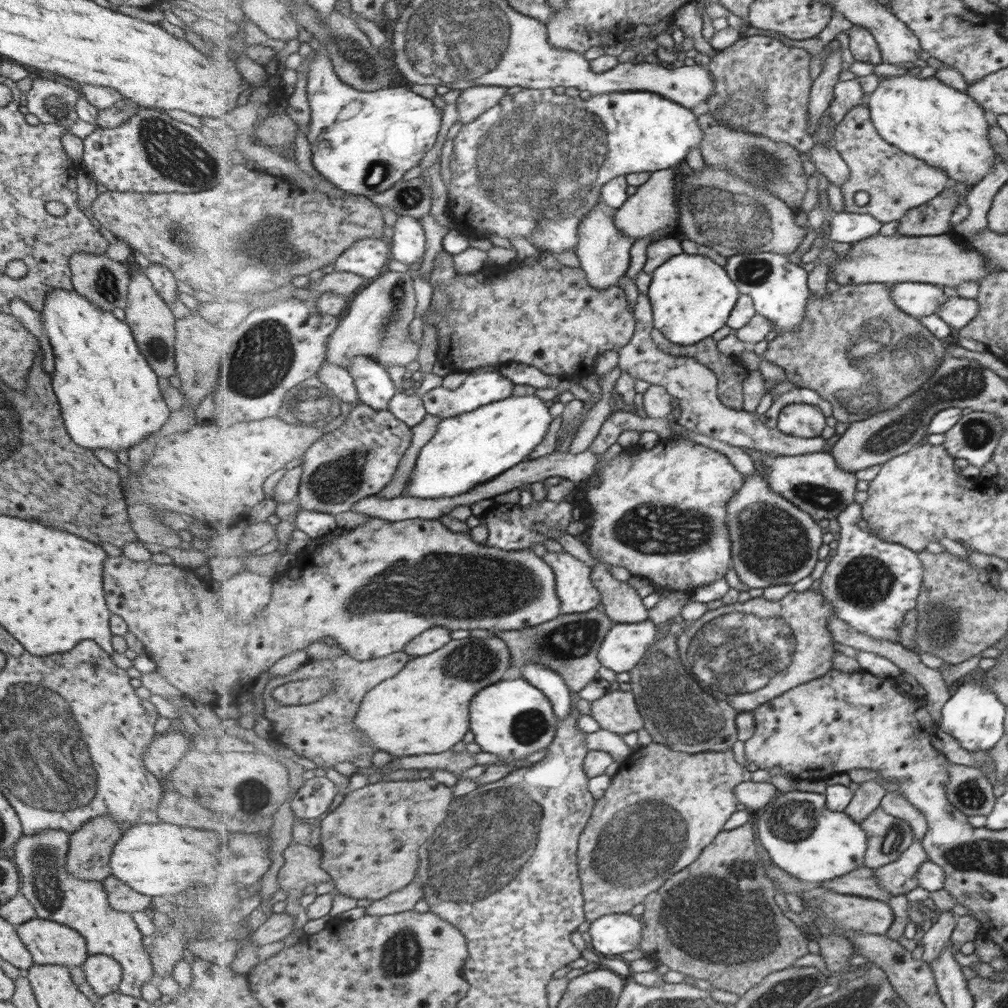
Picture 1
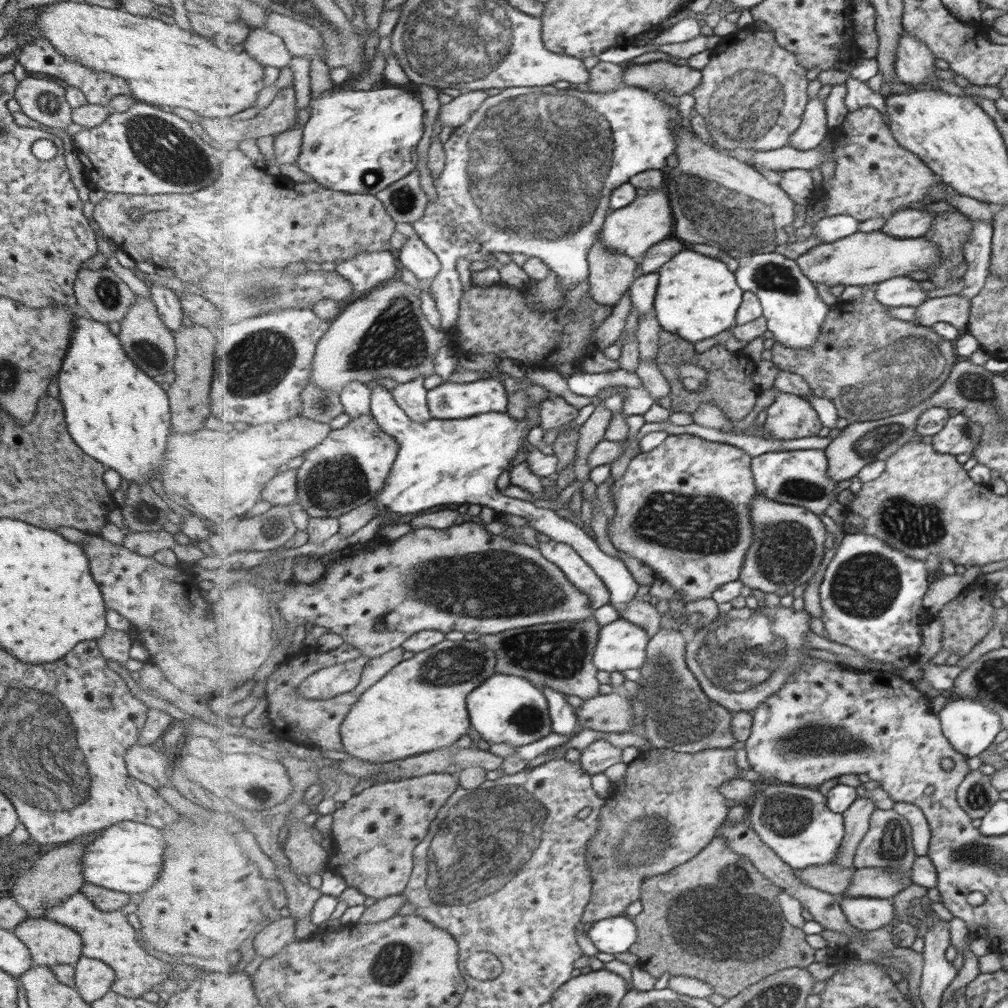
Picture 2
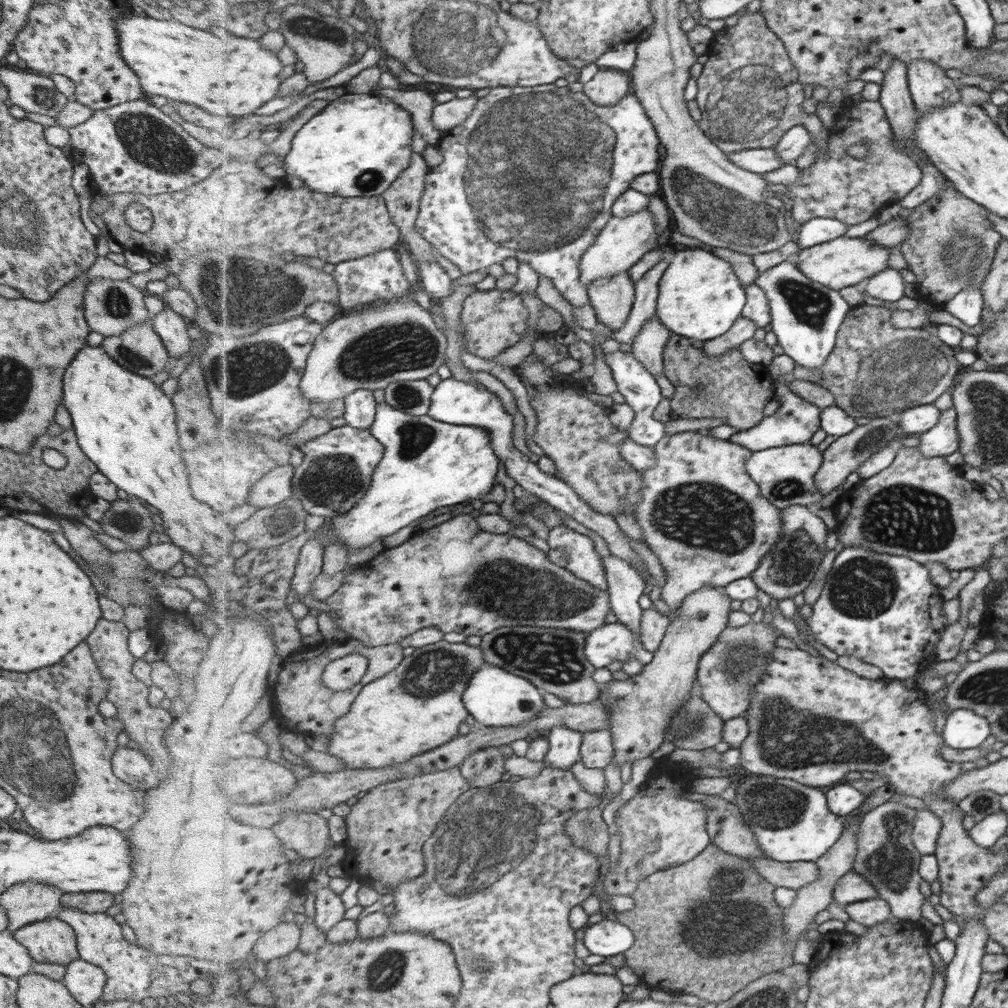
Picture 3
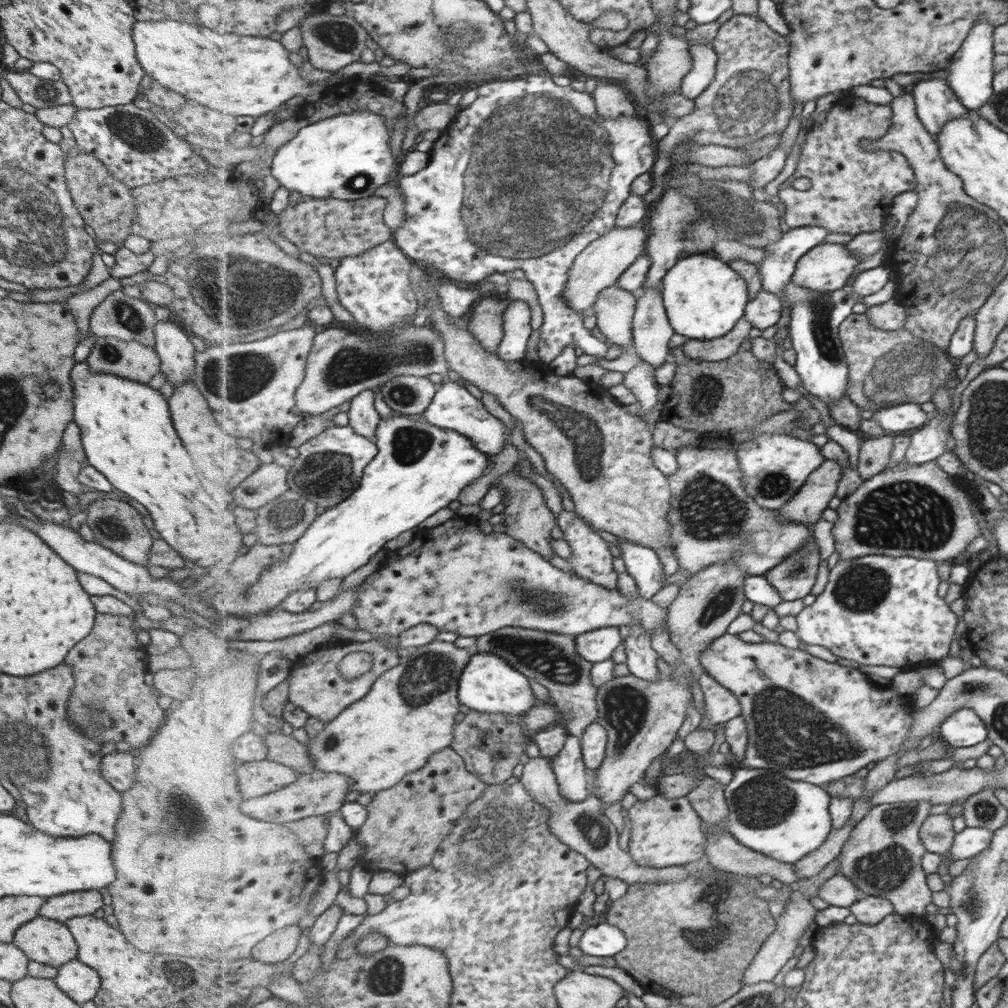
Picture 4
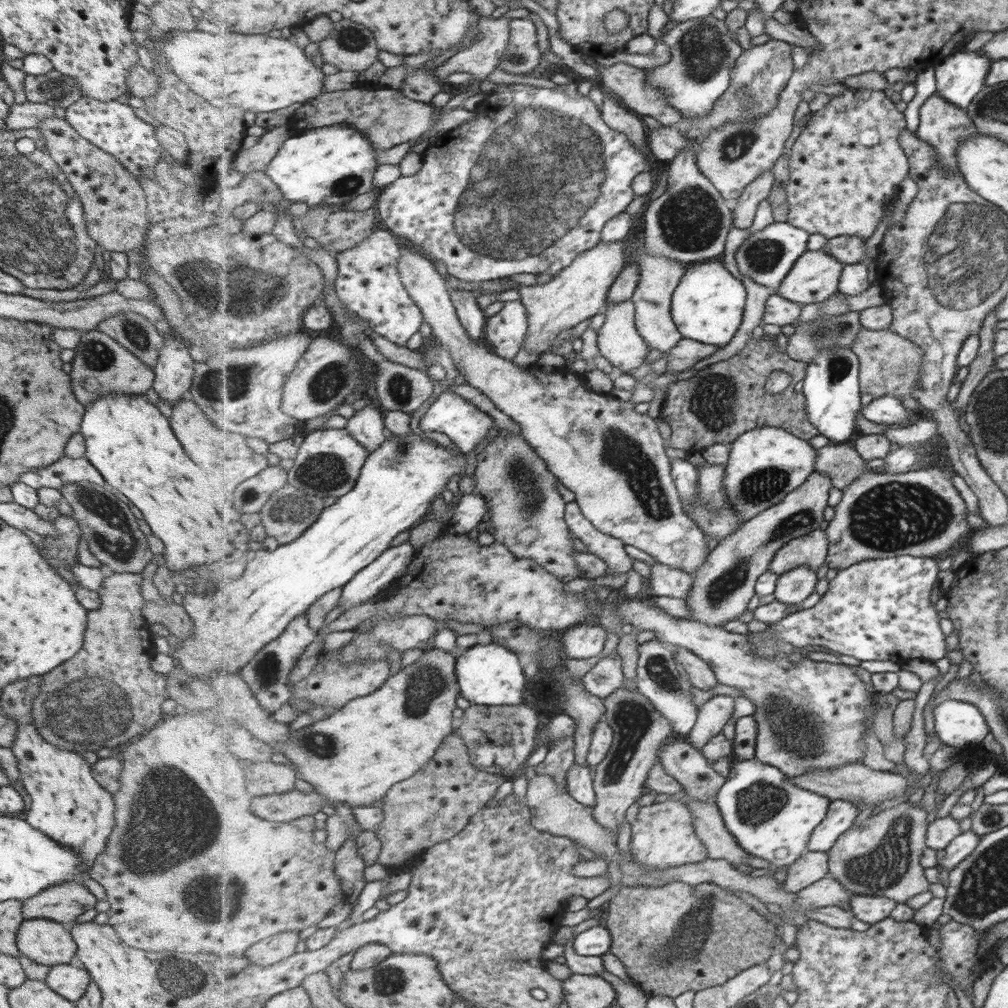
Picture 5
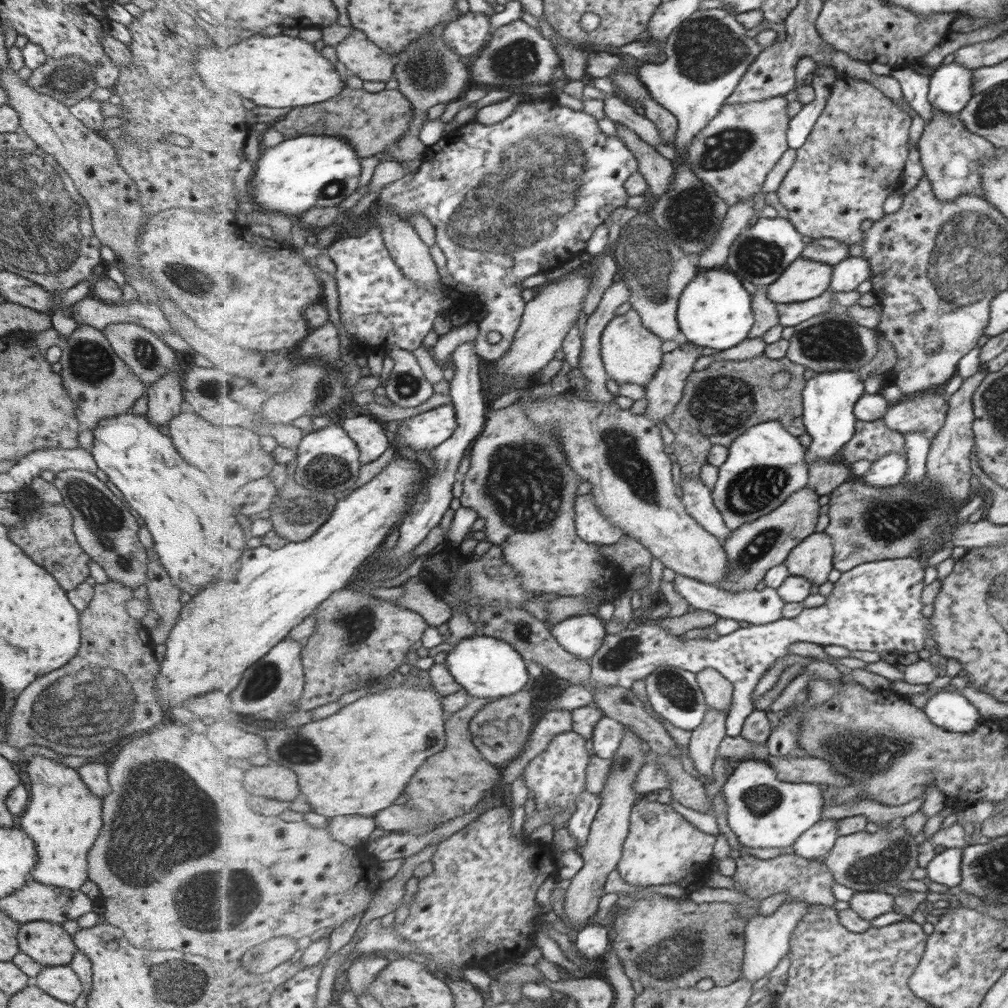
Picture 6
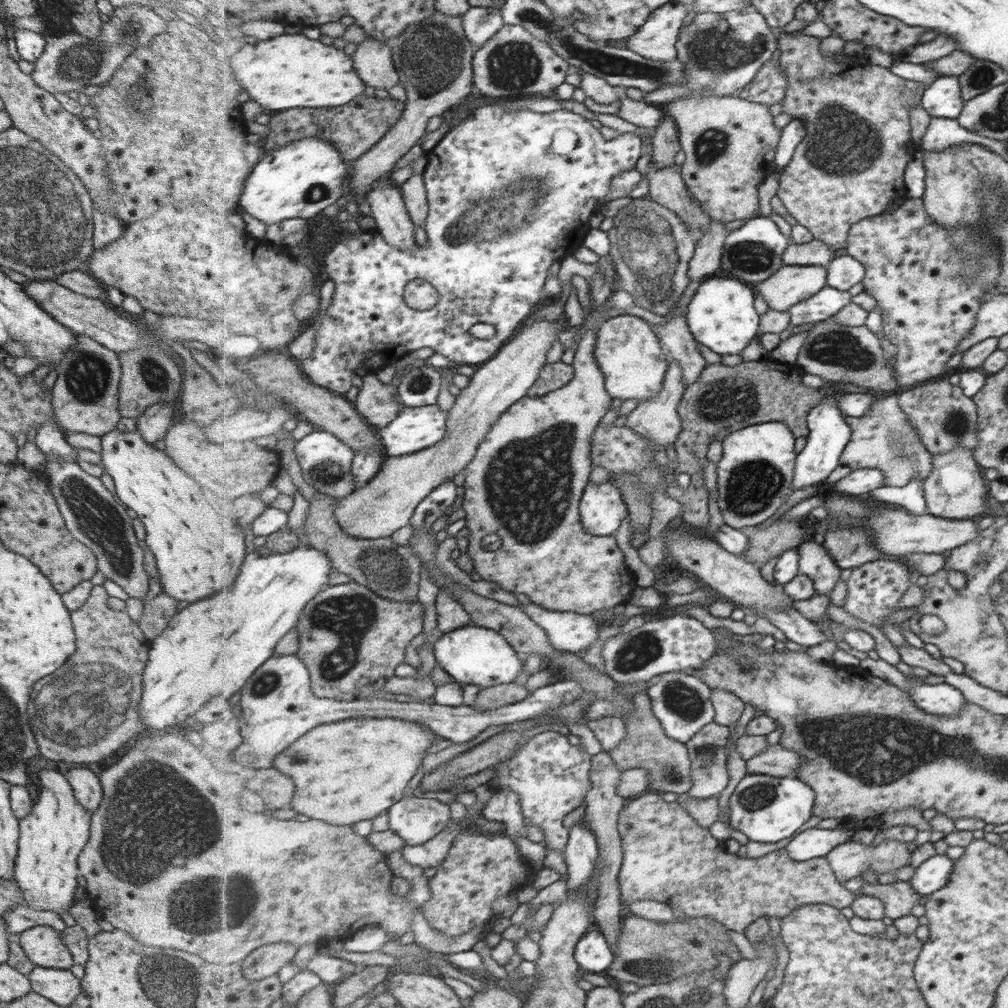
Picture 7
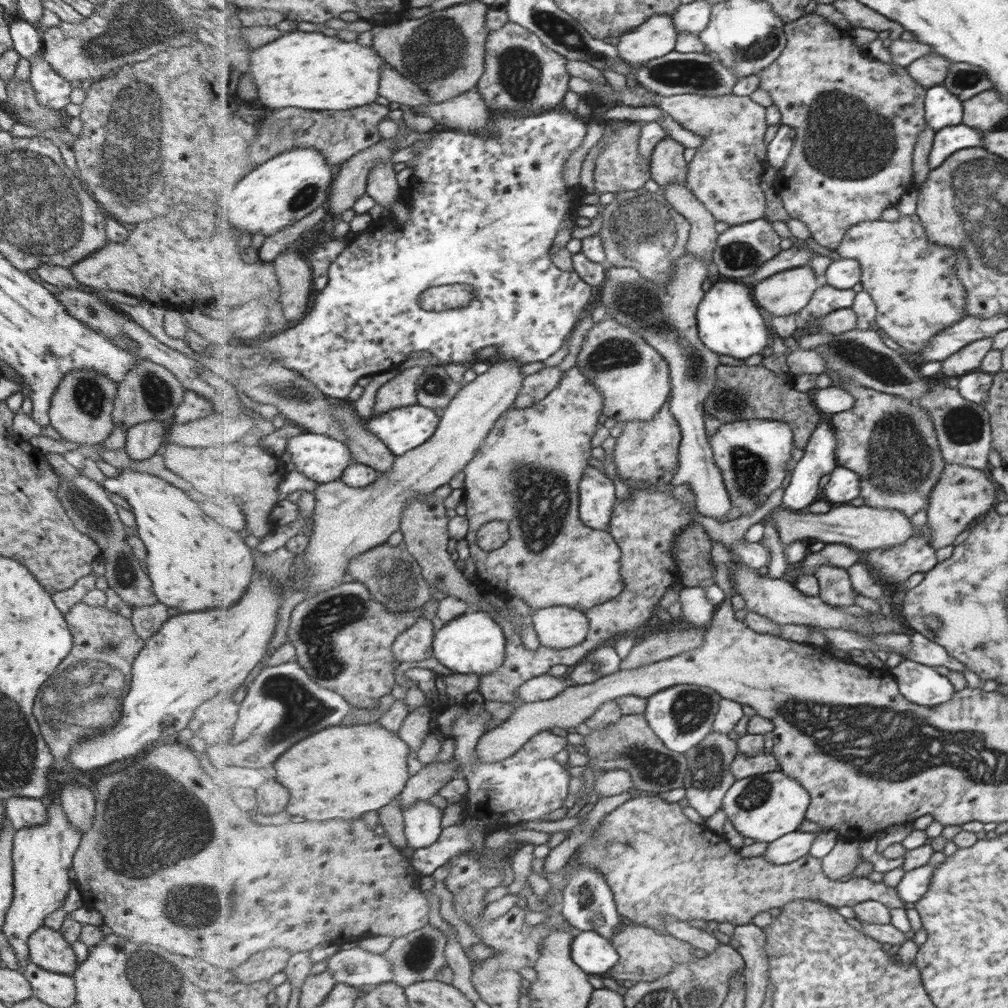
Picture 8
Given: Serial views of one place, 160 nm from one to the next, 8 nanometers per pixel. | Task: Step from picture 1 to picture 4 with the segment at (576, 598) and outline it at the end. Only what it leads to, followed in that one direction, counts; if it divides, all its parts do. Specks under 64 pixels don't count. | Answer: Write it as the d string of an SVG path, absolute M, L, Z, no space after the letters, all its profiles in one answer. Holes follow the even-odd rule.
M561 510L557 519L564 540L568 542L568 546L572 549L572 557L567 560L572 570L580 577L605 588L611 590L618 588L619 573L613 566L613 554L611 554L611 548L609 548L607 541L595 533L585 521L577 518L573 512Z

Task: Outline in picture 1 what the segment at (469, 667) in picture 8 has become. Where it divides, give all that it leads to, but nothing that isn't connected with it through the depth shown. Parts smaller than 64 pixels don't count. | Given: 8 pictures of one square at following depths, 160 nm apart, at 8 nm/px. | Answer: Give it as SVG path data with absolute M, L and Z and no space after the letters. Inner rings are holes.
M522 676L514 680L500 680L480 690L471 703L470 719L475 742L481 750L500 756L501 762L525 759L543 748L547 749L558 733L559 719L554 711L554 703L542 690L539 690L539 687Z

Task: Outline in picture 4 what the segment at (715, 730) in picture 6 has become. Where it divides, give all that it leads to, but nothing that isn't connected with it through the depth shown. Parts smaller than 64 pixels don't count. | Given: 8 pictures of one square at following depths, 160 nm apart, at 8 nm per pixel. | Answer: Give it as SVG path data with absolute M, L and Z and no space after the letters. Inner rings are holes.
M706 670L698 680L704 694L706 713L699 723L699 729L709 729L715 724L726 724L731 719L742 716L742 703L732 690L723 686Z

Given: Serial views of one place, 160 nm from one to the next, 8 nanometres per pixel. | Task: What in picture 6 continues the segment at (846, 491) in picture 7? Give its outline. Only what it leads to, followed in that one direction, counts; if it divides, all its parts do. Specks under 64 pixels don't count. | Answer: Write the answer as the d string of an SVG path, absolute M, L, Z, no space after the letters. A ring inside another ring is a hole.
M888 454L872 463L860 478L871 486L893 486L899 484L907 470L906 455Z

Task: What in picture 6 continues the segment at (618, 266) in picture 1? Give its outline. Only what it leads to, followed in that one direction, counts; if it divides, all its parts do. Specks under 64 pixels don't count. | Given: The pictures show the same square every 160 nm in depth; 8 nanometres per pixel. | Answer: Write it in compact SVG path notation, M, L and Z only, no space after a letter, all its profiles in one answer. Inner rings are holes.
M632 307L623 315L616 316L602 334L602 358L609 378L619 384L649 385L665 361L661 352L662 342L663 339L651 332L642 322L641 314L635 308Z

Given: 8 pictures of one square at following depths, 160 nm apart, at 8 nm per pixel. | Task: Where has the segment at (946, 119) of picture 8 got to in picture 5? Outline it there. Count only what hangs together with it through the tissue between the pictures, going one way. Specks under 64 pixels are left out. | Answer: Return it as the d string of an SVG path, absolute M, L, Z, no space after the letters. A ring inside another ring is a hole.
M955 50L934 66L934 92L964 109L984 85L990 63L979 51Z

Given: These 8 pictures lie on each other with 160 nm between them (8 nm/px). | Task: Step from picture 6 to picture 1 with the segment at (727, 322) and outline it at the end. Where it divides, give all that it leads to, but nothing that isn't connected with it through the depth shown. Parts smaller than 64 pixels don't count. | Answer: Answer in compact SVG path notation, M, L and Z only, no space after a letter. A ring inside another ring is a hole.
M685 252L670 258L652 273L648 295L654 312L654 327L680 345L697 344L721 330L741 296L726 267L708 256Z

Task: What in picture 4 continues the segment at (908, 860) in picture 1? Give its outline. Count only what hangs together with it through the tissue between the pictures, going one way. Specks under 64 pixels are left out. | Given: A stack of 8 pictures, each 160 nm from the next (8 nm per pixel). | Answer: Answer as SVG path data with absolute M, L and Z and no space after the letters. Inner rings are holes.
M839 874L820 888L818 896L831 906L849 908L867 898L868 894L857 887L853 880Z

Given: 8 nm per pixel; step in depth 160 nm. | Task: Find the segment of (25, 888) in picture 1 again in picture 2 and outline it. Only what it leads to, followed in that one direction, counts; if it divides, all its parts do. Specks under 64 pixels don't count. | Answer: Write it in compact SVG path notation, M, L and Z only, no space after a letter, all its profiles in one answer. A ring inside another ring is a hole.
M81 891L74 892L45 910L44 919L72 928L81 939L81 954L87 958L103 961L113 969L114 978L110 990L127 998L139 998L143 992L153 990L165 978L165 964L155 962L152 955L143 952L135 940L135 931L127 923L126 914L120 911L103 912L89 902L89 897Z

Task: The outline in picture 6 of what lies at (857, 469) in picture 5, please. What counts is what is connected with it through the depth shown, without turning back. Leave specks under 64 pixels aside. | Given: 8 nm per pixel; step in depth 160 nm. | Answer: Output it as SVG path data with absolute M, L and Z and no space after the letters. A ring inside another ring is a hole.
M841 456L833 457L829 459L819 459L810 464L810 481L808 482L809 488L817 491L819 496L830 496L832 492L843 483L851 480L853 475L851 474L851 464L847 464Z

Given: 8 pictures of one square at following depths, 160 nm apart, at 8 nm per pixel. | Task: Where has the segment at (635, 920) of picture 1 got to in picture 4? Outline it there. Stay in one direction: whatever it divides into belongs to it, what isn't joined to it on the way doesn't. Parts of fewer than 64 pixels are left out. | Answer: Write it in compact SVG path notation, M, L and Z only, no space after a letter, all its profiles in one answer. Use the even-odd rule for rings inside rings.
M586 923L579 947L591 956L615 956L627 948L627 936L613 924Z

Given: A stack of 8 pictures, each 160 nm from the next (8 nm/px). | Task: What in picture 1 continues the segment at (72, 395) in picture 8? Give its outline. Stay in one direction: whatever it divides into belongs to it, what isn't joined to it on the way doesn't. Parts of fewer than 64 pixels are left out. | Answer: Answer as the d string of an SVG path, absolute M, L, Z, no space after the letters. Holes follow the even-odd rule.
M132 266L129 273L124 321L131 329L135 344L145 358L147 366L157 377L168 378L174 375L174 317L171 306L157 294L151 281L144 275L139 266Z

